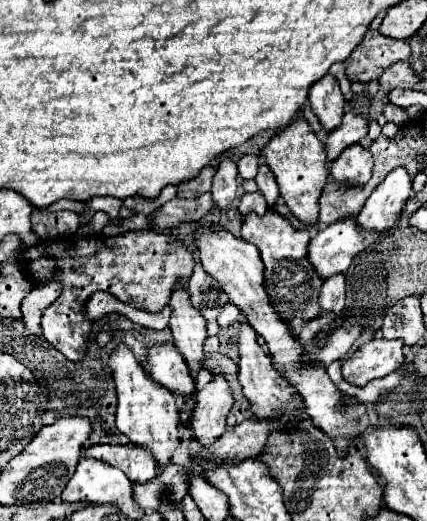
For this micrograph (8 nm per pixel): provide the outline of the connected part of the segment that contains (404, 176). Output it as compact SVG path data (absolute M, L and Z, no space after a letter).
M395 168L389 176L373 190L361 214L357 216L357 226L367 232L393 234L399 226L401 212L407 198L411 196L411 180L405 168Z

